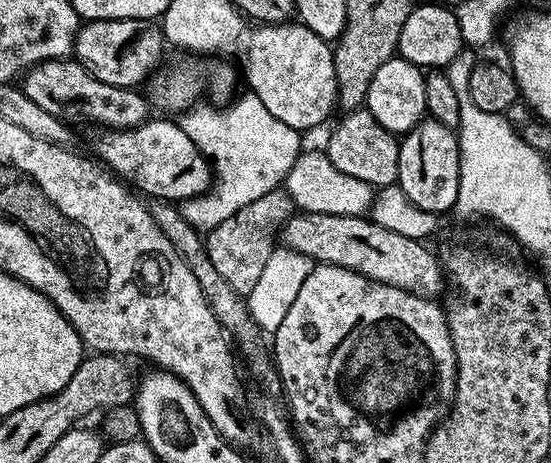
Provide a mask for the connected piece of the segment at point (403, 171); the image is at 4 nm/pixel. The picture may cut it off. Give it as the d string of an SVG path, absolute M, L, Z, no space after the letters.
M423 119L411 127L401 138L398 154L400 167L396 184L404 195L425 212L437 215L450 213L456 203L460 187L460 155L458 154L458 134L444 127L444 123L433 119Z

